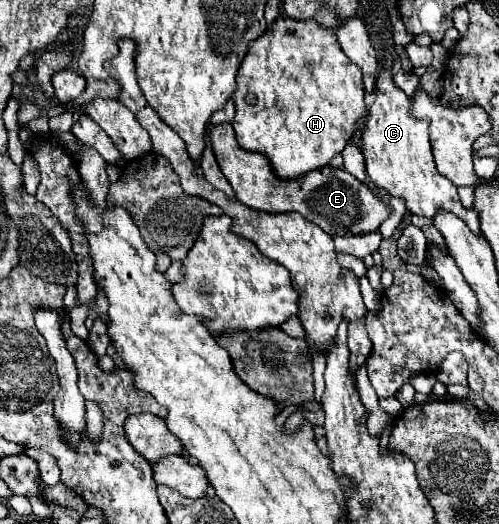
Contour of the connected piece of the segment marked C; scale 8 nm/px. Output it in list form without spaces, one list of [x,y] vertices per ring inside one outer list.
[[[384,59],[384,71],[376,81],[376,99],[370,107],[362,133],[362,151],[366,155],[368,177],[376,187],[384,187],[394,197],[404,199],[410,213],[432,219],[438,211],[450,211],[460,217],[474,235],[482,235],[478,213],[474,209],[466,209],[458,199],[456,185],[436,171],[426,121],[410,119],[410,97],[394,85],[390,65],[392,59]]]

